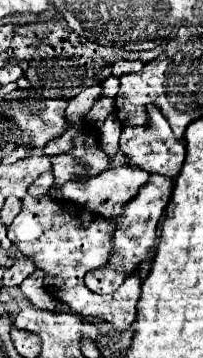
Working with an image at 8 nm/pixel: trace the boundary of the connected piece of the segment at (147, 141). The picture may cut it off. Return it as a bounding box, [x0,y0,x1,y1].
[119,105,185,177]

